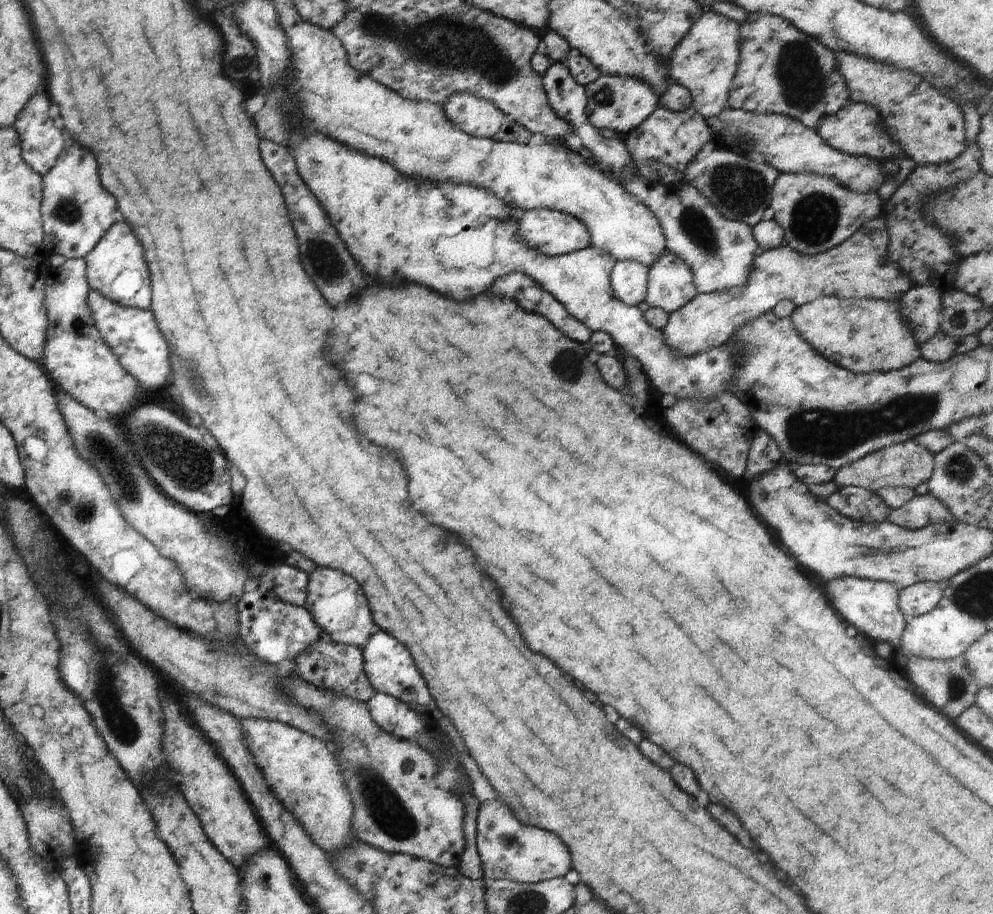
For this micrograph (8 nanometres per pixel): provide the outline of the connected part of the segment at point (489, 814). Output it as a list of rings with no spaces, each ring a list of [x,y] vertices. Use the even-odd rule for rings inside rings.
[[[495,800],[480,803],[475,820],[476,850],[481,861],[482,876],[485,879],[507,879],[516,883],[538,883],[569,872],[567,848],[549,832],[529,828],[511,816],[507,806]]]

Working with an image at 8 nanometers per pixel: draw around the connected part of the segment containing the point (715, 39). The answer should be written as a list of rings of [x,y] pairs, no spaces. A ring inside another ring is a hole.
[[[711,10],[701,13],[668,56],[667,78],[690,92],[692,107],[710,123],[725,107],[729,85],[735,74],[738,28],[735,21],[722,14]]]

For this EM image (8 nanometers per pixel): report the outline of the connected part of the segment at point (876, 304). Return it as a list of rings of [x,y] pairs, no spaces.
[[[817,297],[797,305],[788,319],[815,352],[823,358],[839,354],[836,363],[852,374],[894,371],[920,357],[919,344],[900,317],[897,301]]]

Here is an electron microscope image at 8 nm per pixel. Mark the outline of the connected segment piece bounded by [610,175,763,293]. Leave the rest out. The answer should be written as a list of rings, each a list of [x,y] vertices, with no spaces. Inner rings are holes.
[[[610,176],[634,201],[653,213],[663,233],[665,250],[678,256],[690,268],[697,293],[734,291],[746,283],[753,259],[763,252],[752,237],[750,226],[723,218],[696,188],[685,183],[668,186],[650,183],[641,176],[632,179]]]

